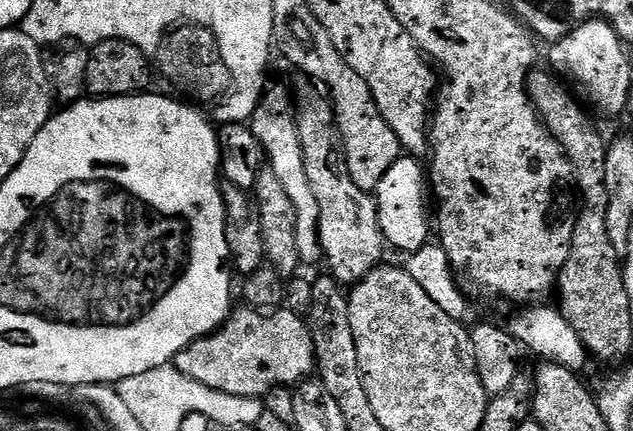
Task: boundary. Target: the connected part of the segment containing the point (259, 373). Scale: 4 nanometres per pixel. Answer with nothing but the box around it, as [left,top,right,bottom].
[172,304,317,399]

